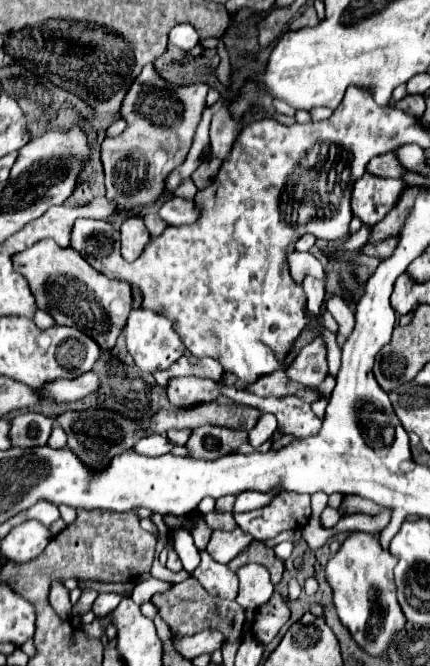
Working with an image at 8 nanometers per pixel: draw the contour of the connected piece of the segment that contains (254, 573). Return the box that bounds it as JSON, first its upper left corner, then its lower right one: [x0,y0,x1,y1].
[236,564,274,610]

